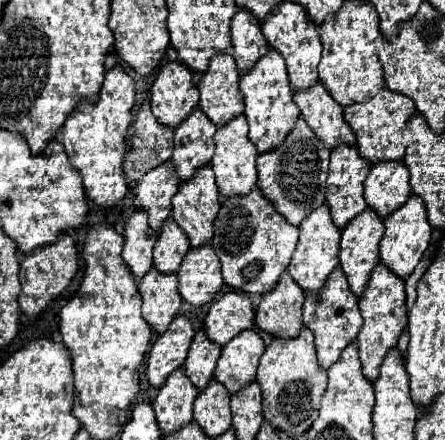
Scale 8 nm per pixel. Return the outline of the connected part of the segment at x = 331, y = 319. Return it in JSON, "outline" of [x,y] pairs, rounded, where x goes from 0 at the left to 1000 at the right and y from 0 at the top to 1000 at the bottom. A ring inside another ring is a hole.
{"outline":[[[755,607],[742,620],[742,634],[733,634],[733,643],[724,648],[724,661],[715,661],[715,670],[688,670],[683,739],[706,752],[715,820],[728,839],[737,839],[746,825],[755,825],[764,816],[769,793],[791,770],[800,770],[809,739],[813,739],[813,716],[804,702],[804,675],[787,661],[787,652],[778,643],[778,625],[769,625],[764,607]]]}

